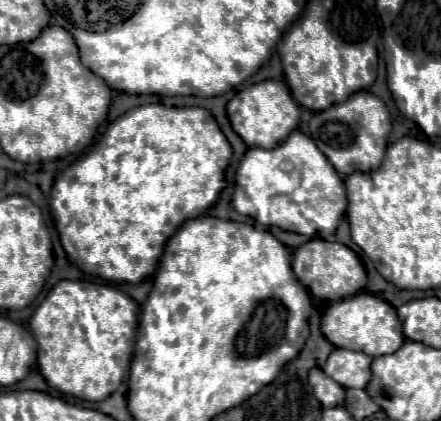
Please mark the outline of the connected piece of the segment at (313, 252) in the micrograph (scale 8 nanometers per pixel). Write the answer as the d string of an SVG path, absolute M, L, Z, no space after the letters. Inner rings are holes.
M314 238L296 250L292 270L298 276L300 284L306 286L308 292L320 300L342 300L366 286L366 270L360 264L360 258L344 244L326 242L320 238Z

